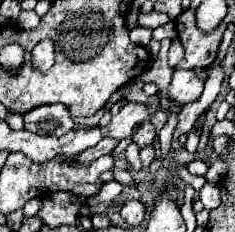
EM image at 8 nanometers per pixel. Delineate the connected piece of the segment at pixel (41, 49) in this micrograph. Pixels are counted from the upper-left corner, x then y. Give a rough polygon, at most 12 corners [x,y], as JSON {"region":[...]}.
{"region":[[43,40],[31,52],[33,70],[47,72],[55,58],[53,42]]}

